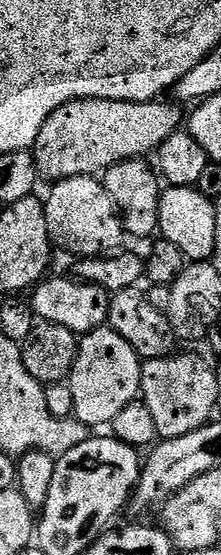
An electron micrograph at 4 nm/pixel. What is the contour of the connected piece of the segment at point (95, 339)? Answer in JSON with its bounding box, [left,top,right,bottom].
[70,327,142,426]

